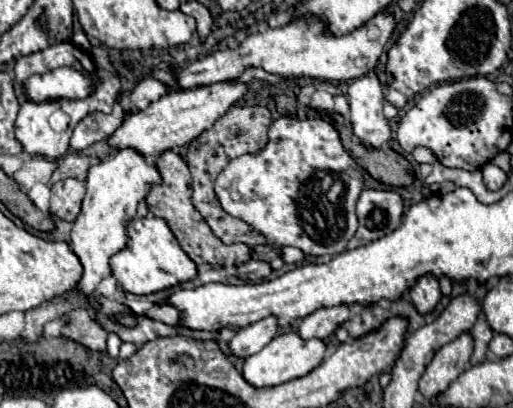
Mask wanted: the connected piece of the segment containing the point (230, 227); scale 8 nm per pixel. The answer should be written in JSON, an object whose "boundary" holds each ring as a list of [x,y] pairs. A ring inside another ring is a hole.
{"boundary":[[[236,105],[232,107],[232,111],[228,111],[226,115],[222,115],[212,129],[204,131],[200,137],[196,137],[190,145],[188,145],[188,151],[186,151],[186,161],[188,161],[188,167],[192,171],[192,189],[194,189],[194,195],[192,195],[192,201],[194,201],[194,207],[200,211],[200,215],[204,217],[204,221],[210,225],[212,233],[224,241],[224,243],[244,243],[248,247],[254,247],[254,245],[260,245],[264,243],[264,237],[258,233],[258,231],[252,231],[252,227],[248,227],[248,223],[244,223],[242,219],[236,219],[232,215],[228,215],[216,195],[214,195],[214,181],[218,177],[218,173],[228,167],[228,163],[232,159],[238,159],[246,153],[254,155],[258,151],[262,151],[268,143],[268,129],[270,129],[270,123],[272,123],[272,115],[266,107],[246,107],[246,105]]]}

